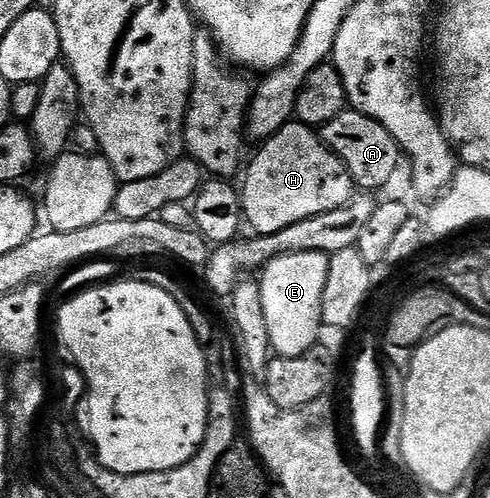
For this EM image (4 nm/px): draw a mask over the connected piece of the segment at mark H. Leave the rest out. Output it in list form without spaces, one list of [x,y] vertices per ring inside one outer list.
[[[291,124],[276,132],[271,138],[261,143],[258,155],[245,167],[246,179],[240,182],[242,196],[242,212],[244,222],[250,226],[255,235],[280,232],[280,228],[288,228],[305,218],[311,218],[324,212],[332,212],[356,197],[356,187],[350,179],[350,173],[344,163],[334,155],[311,127]]]

